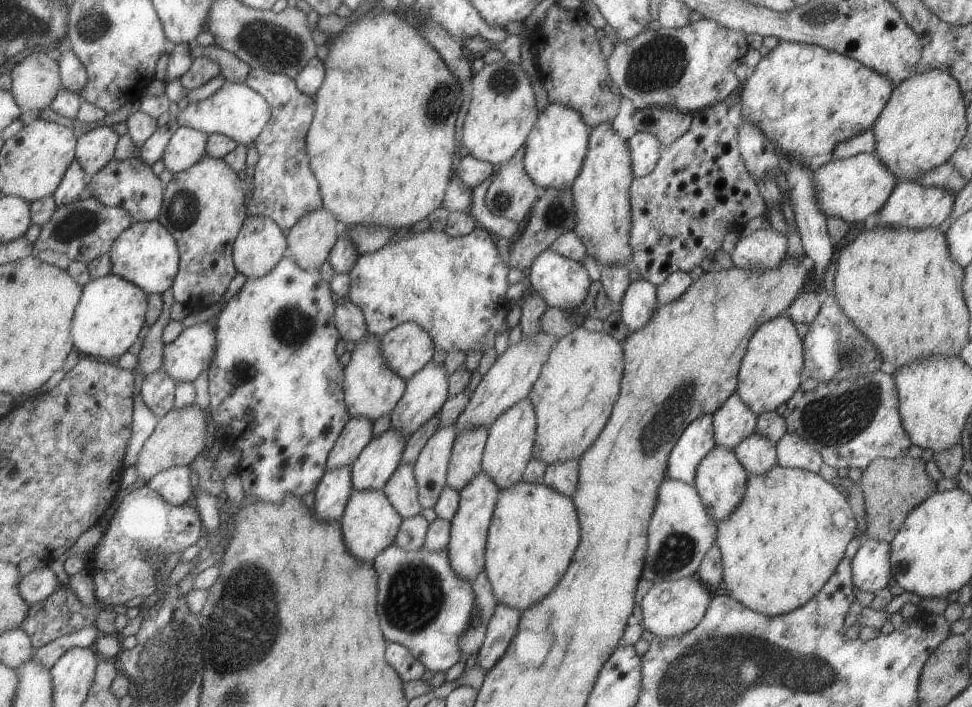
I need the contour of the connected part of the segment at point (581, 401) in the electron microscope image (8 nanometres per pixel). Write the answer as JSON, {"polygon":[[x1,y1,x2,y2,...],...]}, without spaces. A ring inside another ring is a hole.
{"polygon":[[579,325,565,336,555,339,555,344,551,347,547,360,541,365,539,376,527,396,536,416,532,458,543,461,546,465,579,458,605,426,611,414,611,406,619,394,623,371,622,343,611,338,605,331,587,331]]}

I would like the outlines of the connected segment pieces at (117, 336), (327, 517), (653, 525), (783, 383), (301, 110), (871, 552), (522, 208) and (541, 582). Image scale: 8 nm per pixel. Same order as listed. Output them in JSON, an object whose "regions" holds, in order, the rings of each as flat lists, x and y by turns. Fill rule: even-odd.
{"regions":[[[113,273,90,279,83,285,82,298,71,323,71,338,77,352,105,361,127,352,143,326,147,297,135,284]],[[350,465,326,470,314,490,312,515,317,520,339,523,352,489]],[[667,479,659,485,655,512,649,520,645,568,641,578,653,585,695,576,704,554,716,542,716,524,701,504,697,489,681,481]],[[777,315,760,324,747,343,738,370,735,394,756,415,773,412,780,404,786,403,806,377,802,339,797,335,793,323,789,317]],[[249,69,245,86,258,92,270,106,270,117,253,142,258,152,251,179,251,200,246,206,248,215,269,217,286,233,304,214,320,209,322,198,318,180,314,177,306,155,306,134,315,112,314,100,296,87,287,75]],[[864,538,850,560,852,585,858,590,875,592,891,580,890,543]],[[523,146,503,164,498,164,488,179,484,203,496,217,505,217,521,224,530,213,532,204,539,197,535,183,525,172,522,156]],[[523,480,509,485,498,492,495,508,490,520,484,546,484,571,488,578,496,602,507,605,519,612,539,602,543,596,555,588,555,584,565,574,571,556,579,542,577,514,569,498,561,496,555,489,545,485,532,485]]]}

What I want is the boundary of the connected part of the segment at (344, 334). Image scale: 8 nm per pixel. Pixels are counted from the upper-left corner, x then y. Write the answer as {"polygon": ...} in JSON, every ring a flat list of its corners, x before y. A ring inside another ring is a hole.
{"polygon":[[347,300,337,301,334,308,334,323,340,338,352,340,354,343,363,341,370,336,361,310]]}

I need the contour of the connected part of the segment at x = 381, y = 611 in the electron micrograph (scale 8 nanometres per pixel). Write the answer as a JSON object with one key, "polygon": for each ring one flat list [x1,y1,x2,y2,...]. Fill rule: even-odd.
{"polygon":[[395,543,390,544,387,548,384,548,377,556,375,556,373,562,375,572,377,572,377,616,379,616,379,626,381,626,381,632,383,632,383,638,389,640,389,642,397,642,397,644,403,644,405,648,424,666,425,670,431,672,444,672,459,661,459,649,458,638,467,626,470,612,474,606,474,592,469,581,460,579,449,566,449,557,447,549,440,550,439,552,429,552,421,547,416,551,406,551,399,548]]}

